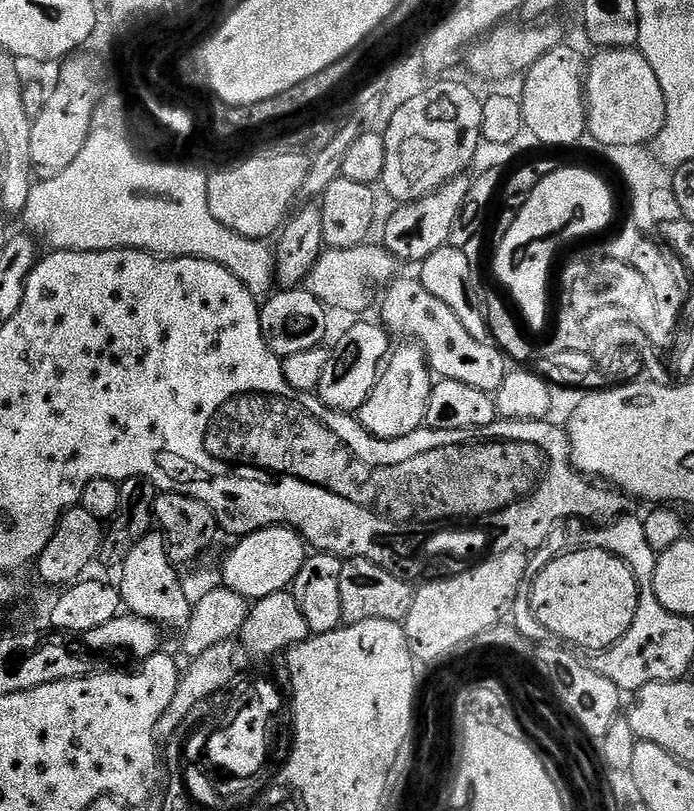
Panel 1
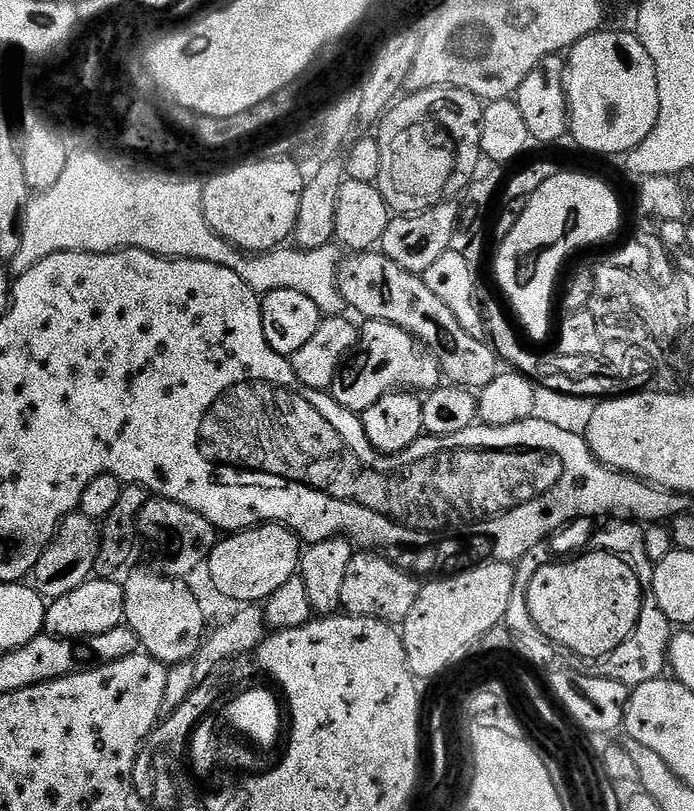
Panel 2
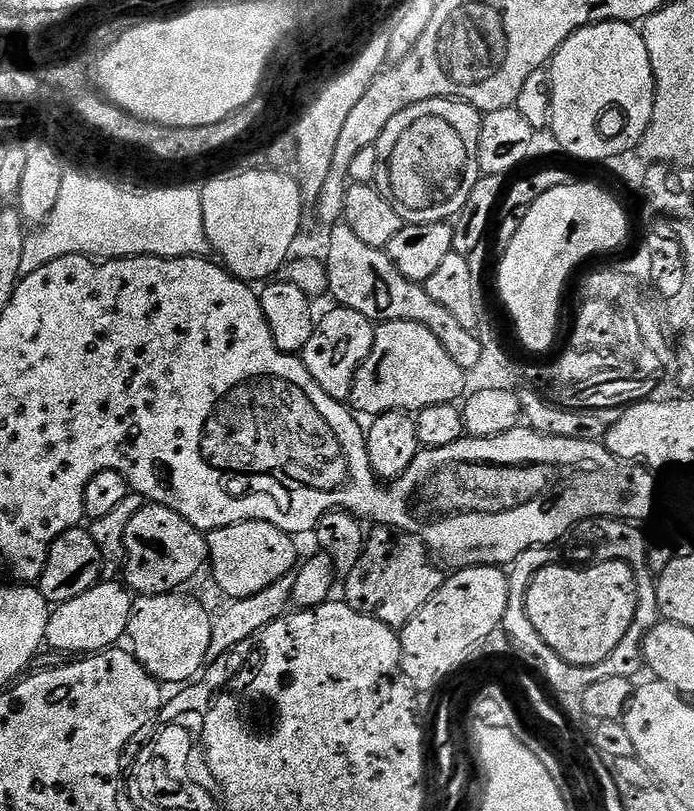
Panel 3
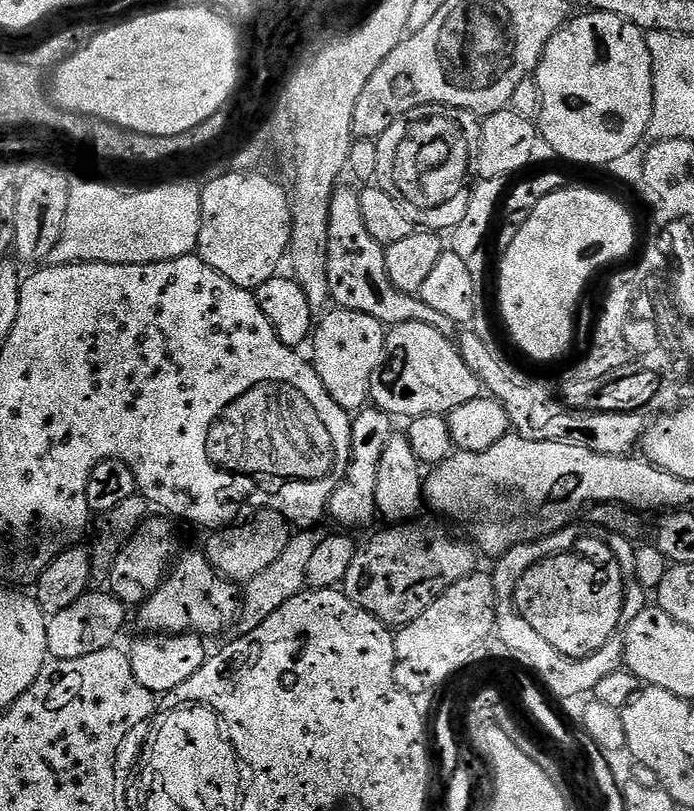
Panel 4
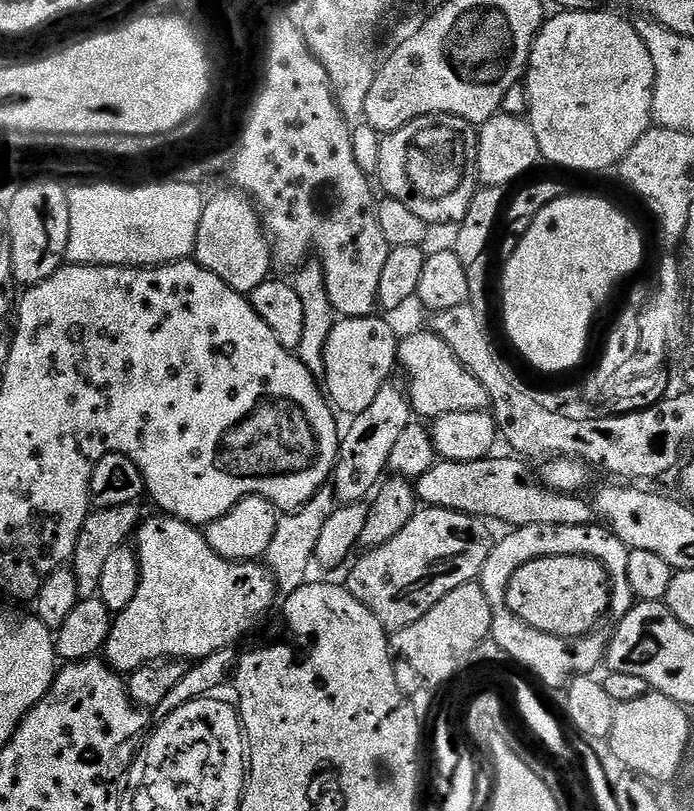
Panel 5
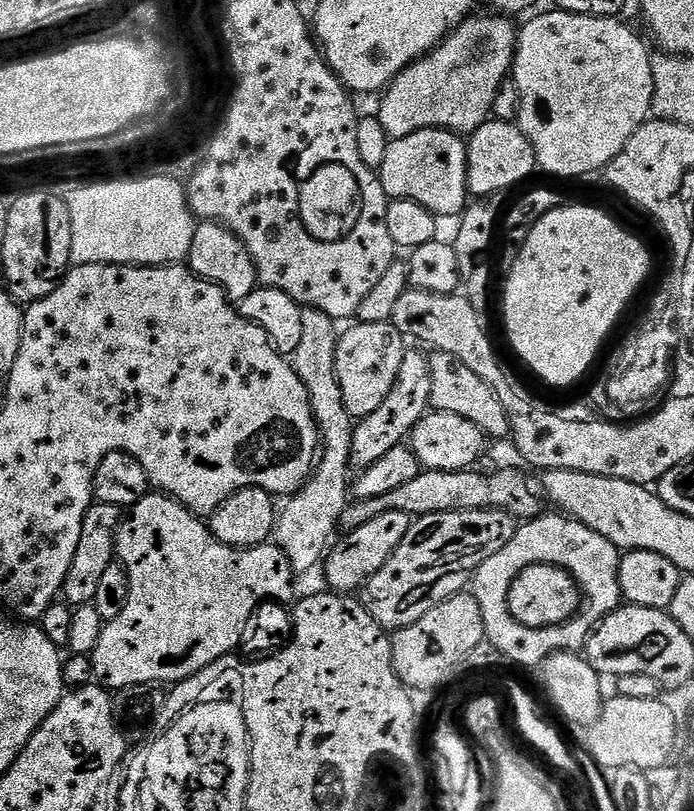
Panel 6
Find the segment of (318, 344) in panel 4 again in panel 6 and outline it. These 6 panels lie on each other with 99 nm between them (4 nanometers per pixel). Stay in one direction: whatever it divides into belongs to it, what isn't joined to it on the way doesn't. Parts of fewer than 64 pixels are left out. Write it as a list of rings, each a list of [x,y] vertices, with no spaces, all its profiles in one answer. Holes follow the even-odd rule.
[[[356,322],[348,327],[352,326],[353,328],[340,332],[336,351],[336,373],[338,386],[342,386],[342,402],[346,410],[354,418],[363,418],[374,414],[374,410],[378,410],[378,406],[386,402],[386,394],[390,394],[402,366],[406,337],[390,322]]]

